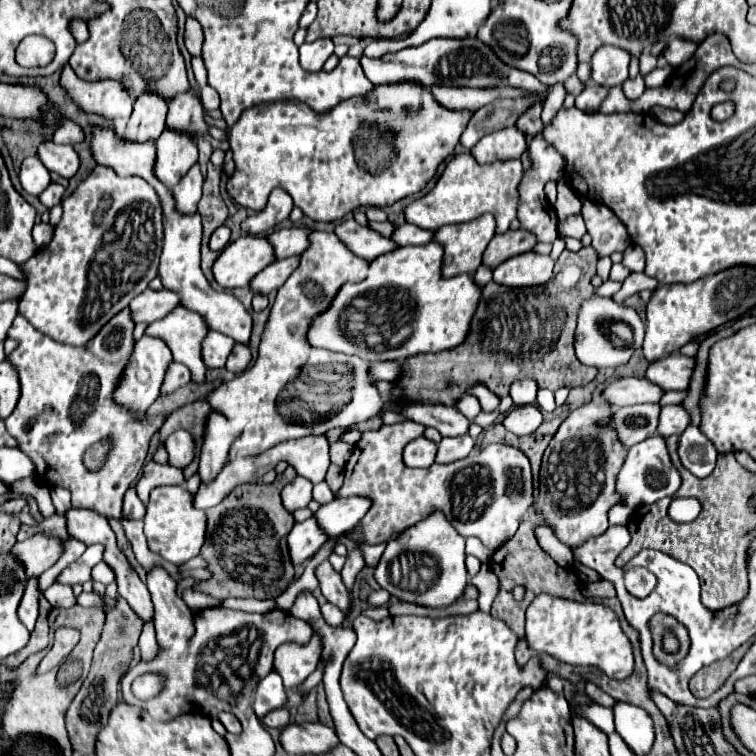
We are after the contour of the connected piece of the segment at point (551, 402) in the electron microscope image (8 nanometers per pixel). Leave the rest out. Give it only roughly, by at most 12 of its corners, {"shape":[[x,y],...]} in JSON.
{"shape":[[537,391],[537,405],[545,411],[555,411],[553,391]]}

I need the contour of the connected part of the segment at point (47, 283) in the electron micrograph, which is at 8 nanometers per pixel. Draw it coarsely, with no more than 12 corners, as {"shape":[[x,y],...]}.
{"shape":[[111,167],[19,269],[23,315],[83,347],[147,289],[155,189]]}

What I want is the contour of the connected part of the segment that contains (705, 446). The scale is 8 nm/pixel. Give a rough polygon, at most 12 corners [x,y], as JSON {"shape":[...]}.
{"shape":[[695,425],[679,435],[677,453],[695,477],[709,477],[717,451]]}

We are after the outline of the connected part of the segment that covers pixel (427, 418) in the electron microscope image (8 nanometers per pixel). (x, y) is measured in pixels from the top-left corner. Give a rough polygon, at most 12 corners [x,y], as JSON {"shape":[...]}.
{"shape":[[409,403],[401,413],[443,437],[469,429],[455,407]]}

